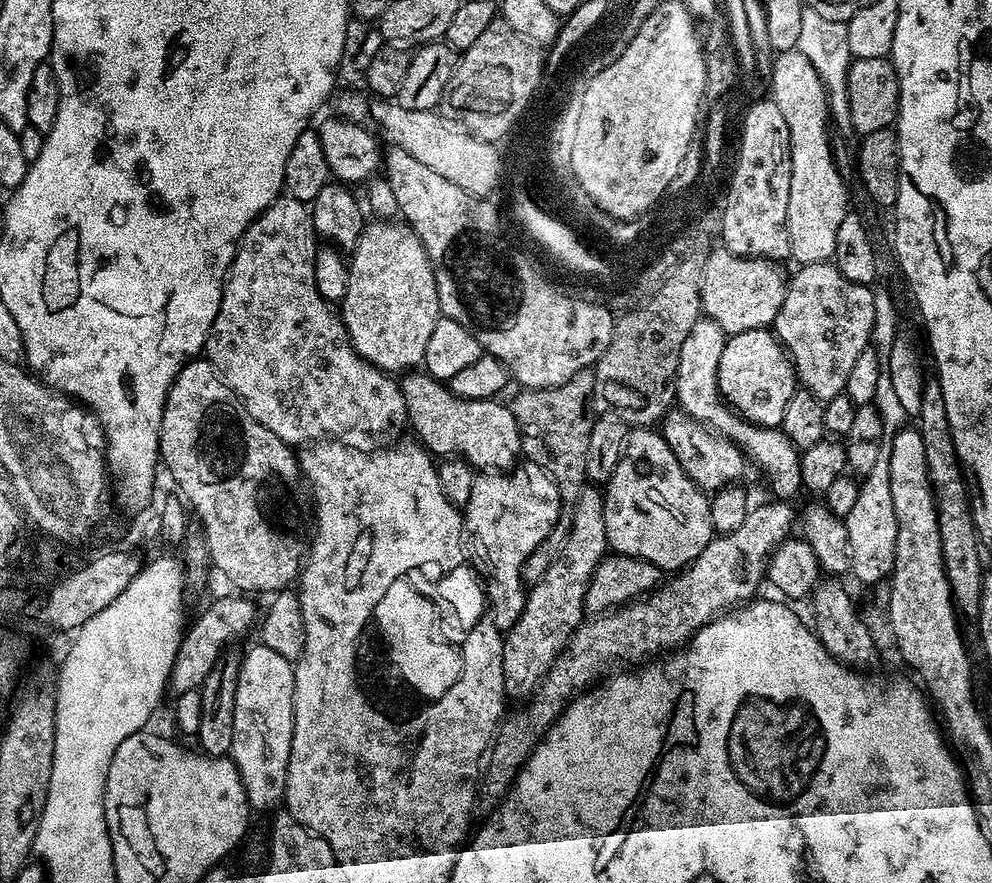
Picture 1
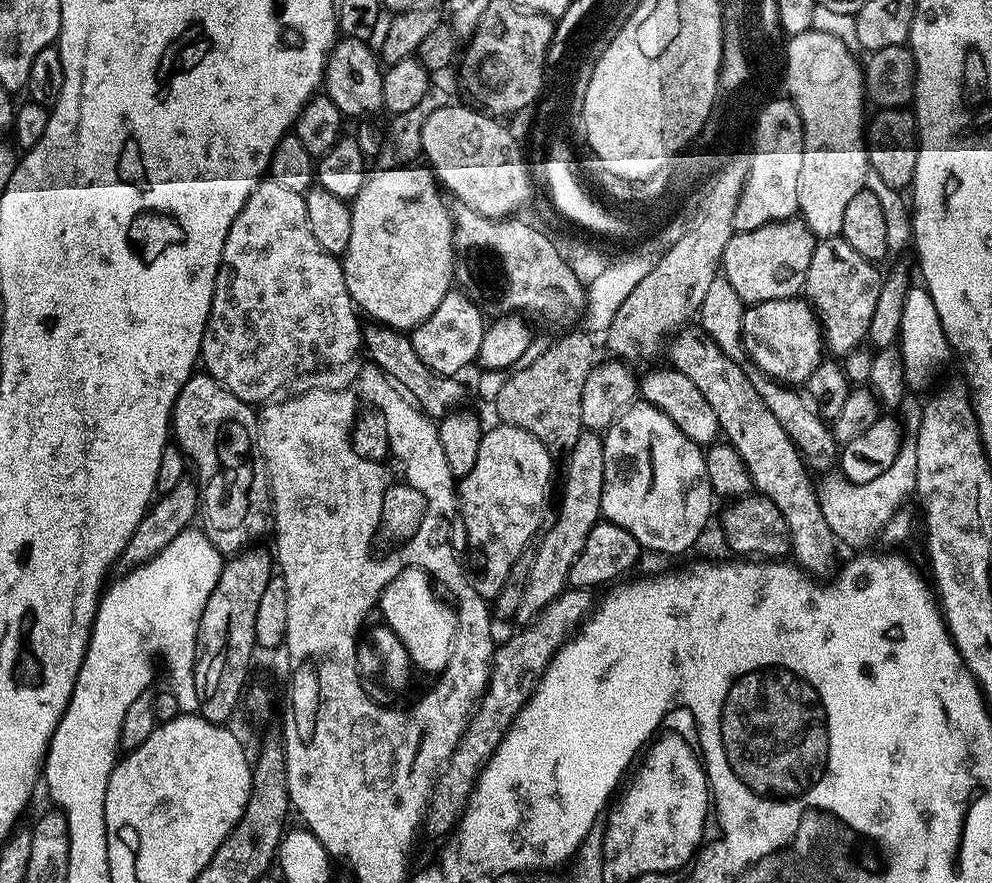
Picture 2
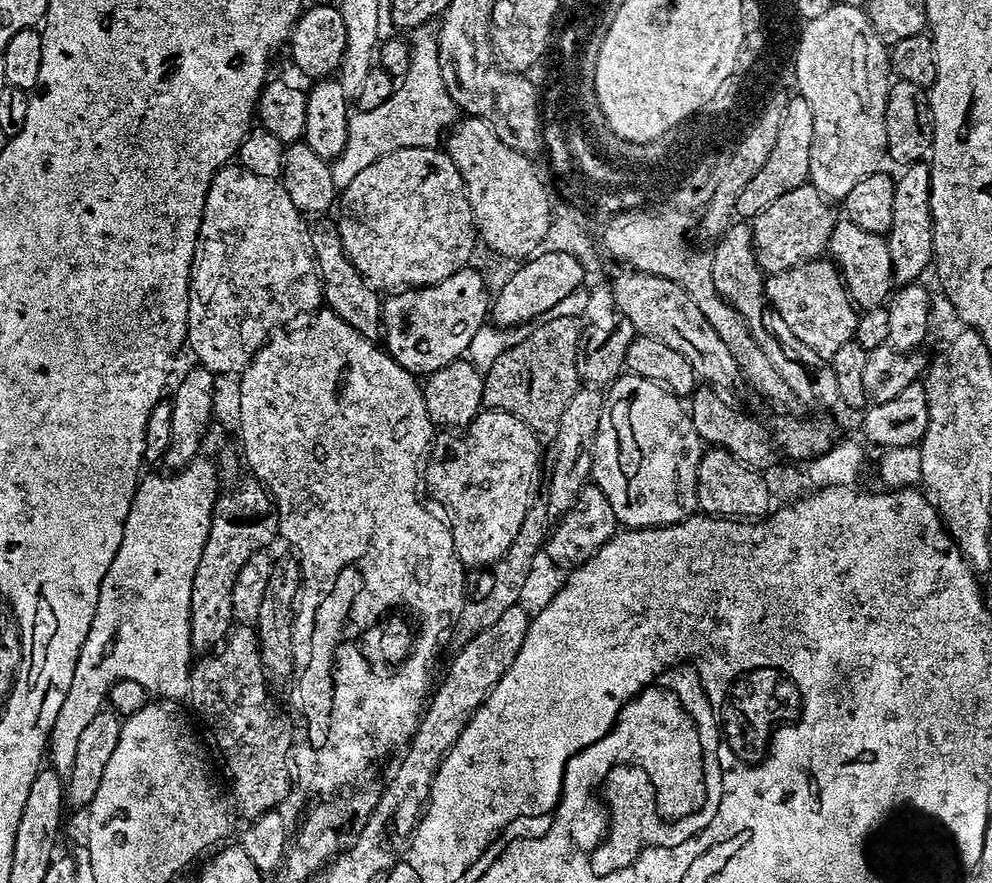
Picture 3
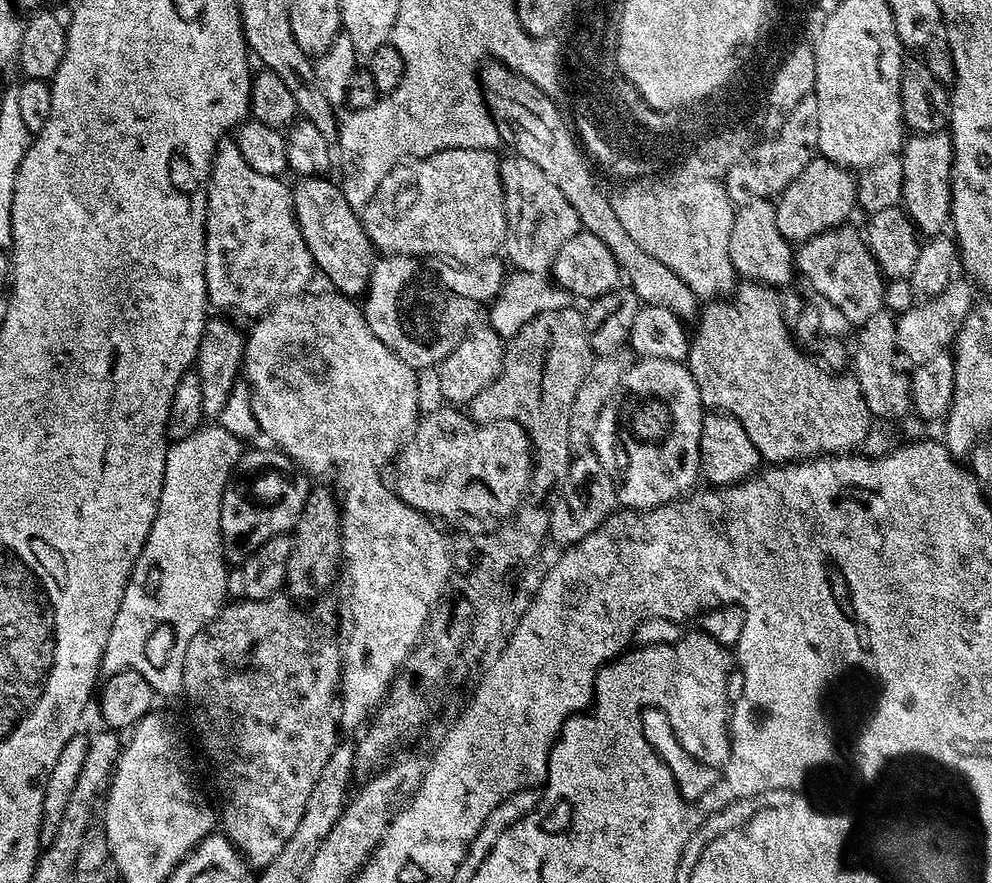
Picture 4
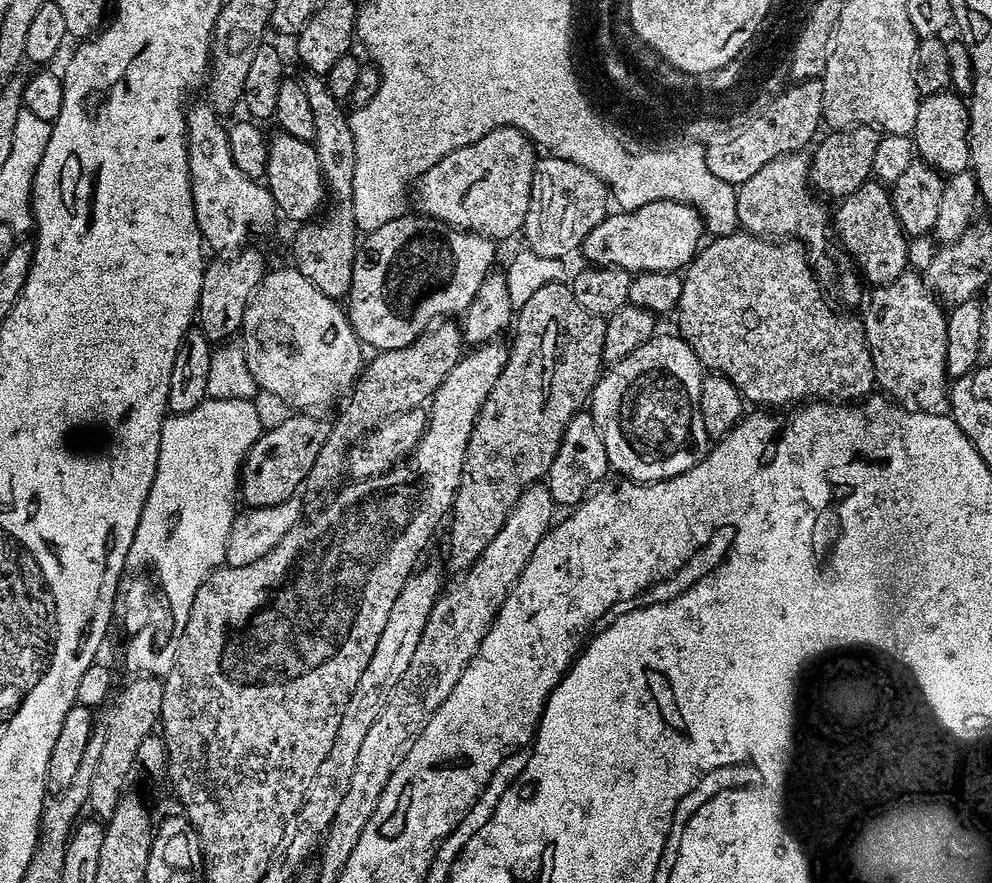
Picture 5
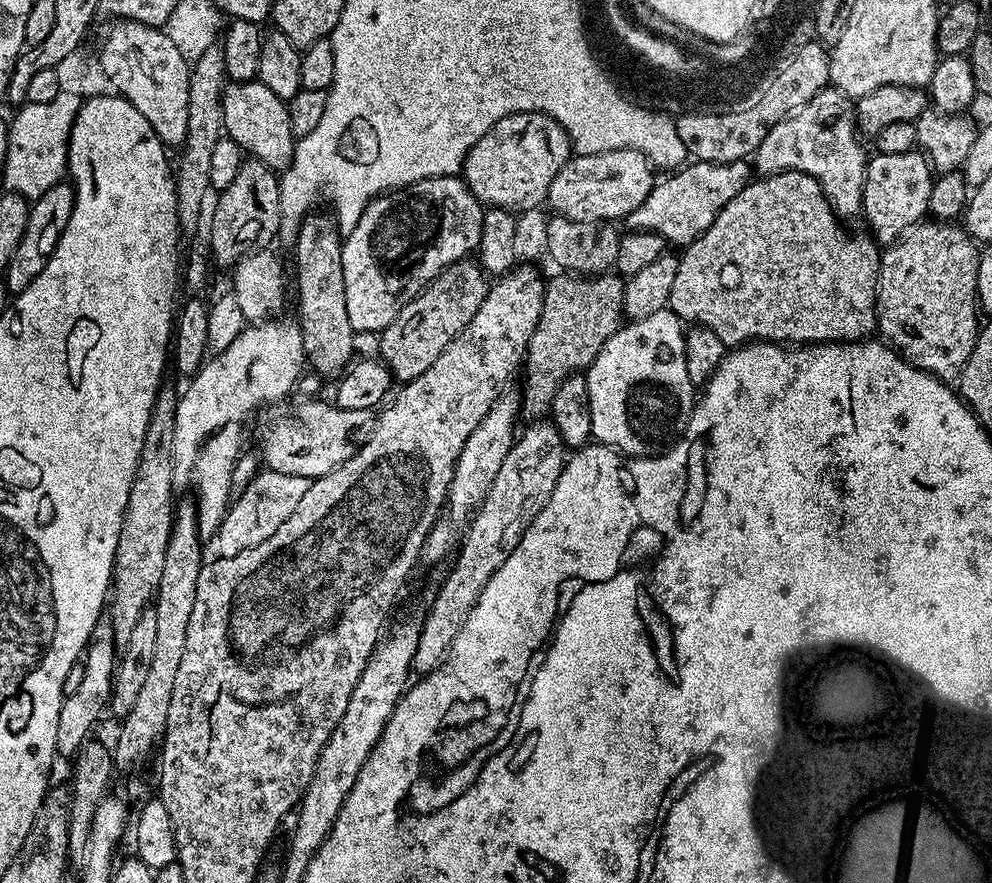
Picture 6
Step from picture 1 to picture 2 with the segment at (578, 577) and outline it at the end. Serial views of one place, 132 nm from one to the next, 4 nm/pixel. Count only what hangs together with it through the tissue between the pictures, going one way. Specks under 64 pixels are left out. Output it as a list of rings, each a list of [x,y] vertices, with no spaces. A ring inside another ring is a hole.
[[[581,431],[578,442],[574,442],[566,460],[568,469],[564,472],[564,493],[560,496],[560,509],[556,512],[556,521],[547,525],[548,533],[546,528],[535,545],[525,593],[515,615],[515,619],[520,622],[535,620],[544,607],[566,591],[569,587],[570,568],[574,566],[578,554],[582,554],[582,546],[586,546],[590,530],[594,530],[594,526],[602,519],[600,507],[604,485],[604,441],[601,433]]]

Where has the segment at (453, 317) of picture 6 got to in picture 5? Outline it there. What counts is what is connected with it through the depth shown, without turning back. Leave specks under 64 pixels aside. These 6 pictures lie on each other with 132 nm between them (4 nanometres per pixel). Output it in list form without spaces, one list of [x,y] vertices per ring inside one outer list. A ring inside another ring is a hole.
[[[437,322],[405,348],[389,352],[377,351],[373,355],[376,357],[369,364],[367,361],[363,365],[347,397],[348,405],[341,410],[340,417],[335,417],[327,442],[322,450],[318,450],[318,458],[314,458],[314,466],[310,466],[306,474],[303,491],[331,493],[341,483],[340,475],[344,468],[346,472],[346,449],[349,446],[355,445],[389,416],[409,412],[411,408],[420,408],[425,402],[431,401],[442,378],[454,370],[466,348],[461,325],[452,323],[456,322]]]

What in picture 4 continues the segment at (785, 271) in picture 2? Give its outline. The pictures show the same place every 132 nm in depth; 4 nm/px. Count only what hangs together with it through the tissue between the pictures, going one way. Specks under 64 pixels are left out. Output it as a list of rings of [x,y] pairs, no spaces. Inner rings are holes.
[[[817,155],[775,201],[778,230],[790,242],[803,242],[831,228],[839,228],[852,211],[857,211],[856,182],[857,177],[845,165]]]

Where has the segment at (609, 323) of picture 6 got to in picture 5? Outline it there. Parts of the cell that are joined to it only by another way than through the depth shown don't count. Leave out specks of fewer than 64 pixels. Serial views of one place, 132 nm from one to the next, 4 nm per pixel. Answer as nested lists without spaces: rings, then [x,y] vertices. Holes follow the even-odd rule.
[[[564,282],[539,286],[524,304],[519,305],[511,329],[512,340],[508,344],[508,361],[498,374],[490,394],[486,394],[486,402],[482,402],[482,410],[470,430],[468,453],[464,455],[464,472],[452,498],[452,525],[448,528],[448,540],[452,545],[448,548],[448,560],[456,570],[468,568],[480,556],[504,524],[508,511],[516,504],[520,493],[529,484],[547,477],[554,454],[558,454],[566,422],[585,407],[592,387],[601,375],[604,322],[605,317],[596,316],[578,306],[571,287]]]

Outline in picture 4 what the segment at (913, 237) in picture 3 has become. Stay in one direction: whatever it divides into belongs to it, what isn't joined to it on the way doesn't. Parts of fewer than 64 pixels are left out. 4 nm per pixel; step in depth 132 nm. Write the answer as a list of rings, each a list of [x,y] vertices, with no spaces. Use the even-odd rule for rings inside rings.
[[[947,131],[922,132],[905,139],[903,164],[902,207],[925,237],[936,236],[949,227],[952,214],[952,165],[956,162],[956,147]]]

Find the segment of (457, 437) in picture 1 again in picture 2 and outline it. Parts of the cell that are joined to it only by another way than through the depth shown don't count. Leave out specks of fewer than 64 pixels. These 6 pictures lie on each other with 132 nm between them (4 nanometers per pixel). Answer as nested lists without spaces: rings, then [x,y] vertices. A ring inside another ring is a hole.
[[[368,322],[362,328],[362,348],[373,365],[379,368],[397,388],[403,390],[422,409],[427,416],[443,418],[450,412],[457,411],[464,400],[464,388],[456,376],[443,376],[432,372],[412,345],[411,335],[387,328],[384,324]]]

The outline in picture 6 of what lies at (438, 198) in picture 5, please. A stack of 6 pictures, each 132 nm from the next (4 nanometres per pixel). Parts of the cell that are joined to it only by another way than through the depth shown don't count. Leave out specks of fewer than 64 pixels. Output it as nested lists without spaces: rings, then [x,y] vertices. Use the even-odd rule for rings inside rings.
[[[541,112],[510,114],[498,122],[470,149],[464,160],[462,179],[481,205],[506,208],[519,214],[540,208],[548,199],[550,182],[573,155],[566,130]]]

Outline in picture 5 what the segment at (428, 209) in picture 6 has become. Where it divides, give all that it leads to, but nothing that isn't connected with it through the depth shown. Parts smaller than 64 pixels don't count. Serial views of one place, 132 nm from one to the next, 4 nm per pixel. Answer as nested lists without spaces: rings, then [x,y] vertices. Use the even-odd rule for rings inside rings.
[[[397,214],[384,226],[378,226],[378,230],[367,233],[368,248],[357,247],[354,274],[346,297],[348,321],[361,345],[368,347],[369,344],[372,350],[382,352],[405,348],[441,318],[455,317],[452,316],[455,312],[462,314],[478,292],[482,278],[488,276],[497,263],[496,245],[489,237],[443,224],[433,216],[404,215]]]

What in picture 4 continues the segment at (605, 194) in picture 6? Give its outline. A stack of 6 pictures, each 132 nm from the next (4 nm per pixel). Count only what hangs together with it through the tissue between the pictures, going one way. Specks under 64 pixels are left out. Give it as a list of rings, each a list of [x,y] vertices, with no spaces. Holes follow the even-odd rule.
[[[508,154],[500,160],[500,181],[504,191],[504,231],[503,251],[508,251],[507,259],[512,259],[511,267],[517,272],[547,273],[552,262],[561,250],[562,244],[576,232],[581,231],[578,214],[574,214],[574,206],[566,202],[562,190],[530,162],[530,158],[522,158]]]

